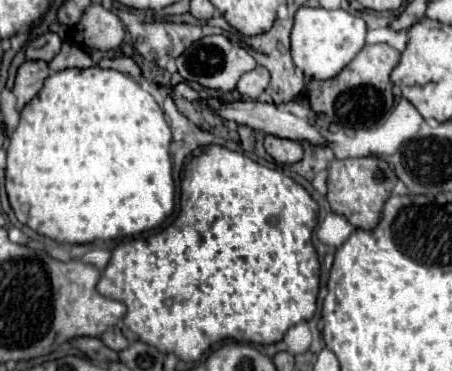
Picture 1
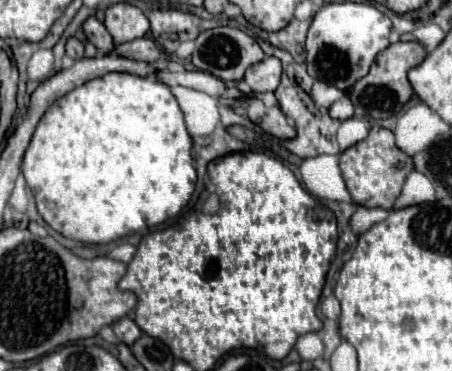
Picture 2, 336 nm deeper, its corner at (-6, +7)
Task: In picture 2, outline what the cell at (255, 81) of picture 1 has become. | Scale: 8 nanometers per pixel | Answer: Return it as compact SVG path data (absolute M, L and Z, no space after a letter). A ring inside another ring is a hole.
M264 57L260 63L248 67L248 73L244 75L244 83L254 93L276 91L276 87L280 85L280 75L282 75L280 61L276 57Z

